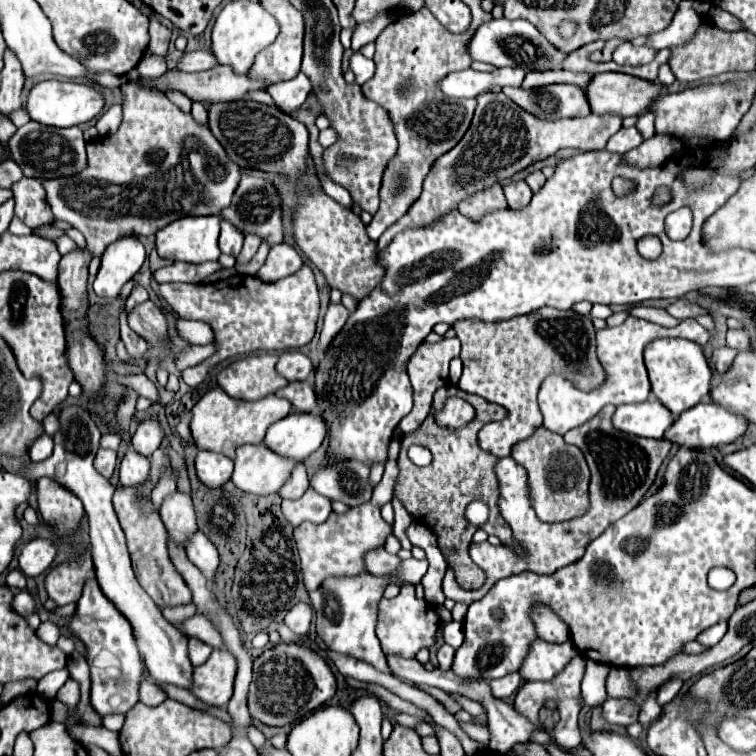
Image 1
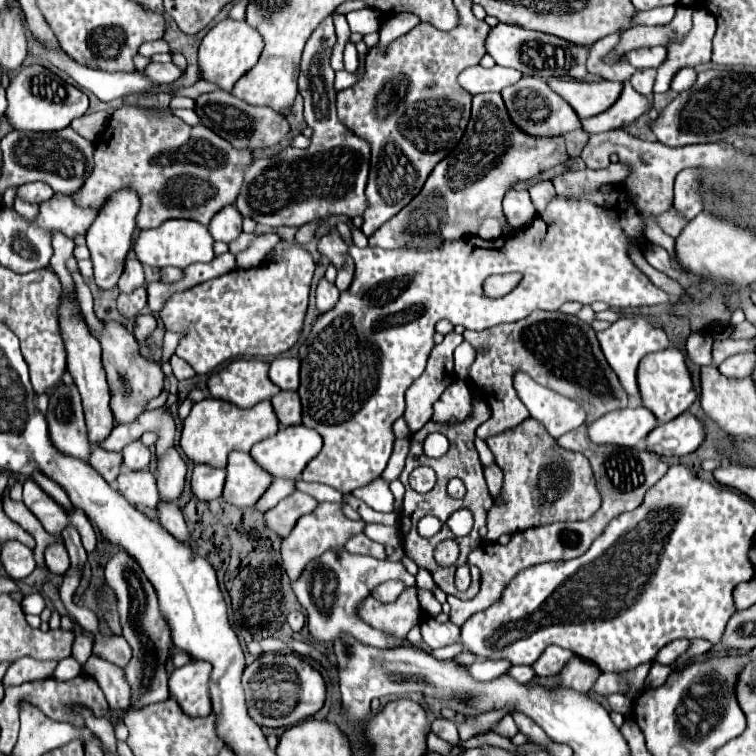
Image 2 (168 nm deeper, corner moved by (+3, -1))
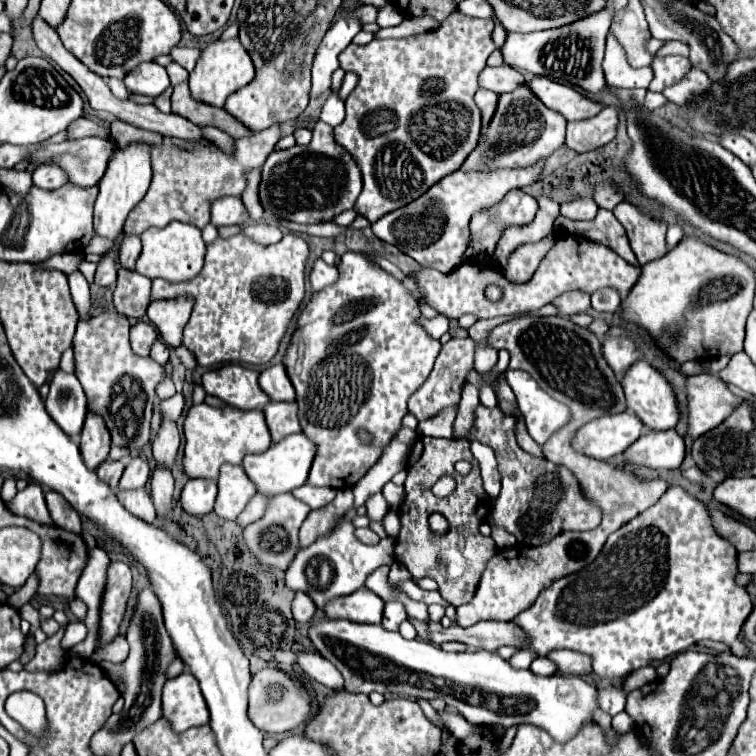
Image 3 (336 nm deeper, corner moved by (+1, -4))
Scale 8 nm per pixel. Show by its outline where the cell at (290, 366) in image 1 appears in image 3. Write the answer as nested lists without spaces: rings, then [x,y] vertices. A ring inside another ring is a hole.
[[[275,364],[267,370],[263,370],[259,376],[259,386],[275,402],[295,400],[295,388],[293,388],[287,372],[283,370],[283,364]]]

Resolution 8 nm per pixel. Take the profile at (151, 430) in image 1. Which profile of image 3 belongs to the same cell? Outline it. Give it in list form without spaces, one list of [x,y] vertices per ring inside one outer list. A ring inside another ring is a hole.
[[[133,458],[133,460],[127,464],[127,468],[125,468],[125,472],[123,472],[121,480],[119,480],[119,490],[143,488],[143,486],[147,484],[147,480],[149,480],[149,474],[151,474],[151,470],[149,470],[147,460],[143,460],[143,458]]]

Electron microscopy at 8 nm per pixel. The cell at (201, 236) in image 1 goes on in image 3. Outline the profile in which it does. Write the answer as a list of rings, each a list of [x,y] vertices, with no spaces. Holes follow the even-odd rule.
[[[169,222],[165,228],[149,228],[141,234],[141,242],[143,242],[143,250],[141,250],[141,256],[137,258],[135,270],[147,276],[149,280],[161,278],[161,280],[167,280],[169,284],[189,282],[203,268],[205,242],[201,238],[201,230],[191,224]]]

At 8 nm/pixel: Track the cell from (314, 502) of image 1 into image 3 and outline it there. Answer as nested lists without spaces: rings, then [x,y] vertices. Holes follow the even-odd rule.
[[[277,494],[277,496],[273,496],[269,500],[269,504],[267,504],[265,514],[257,522],[249,524],[243,530],[245,544],[247,544],[249,552],[255,556],[255,560],[259,560],[261,564],[267,564],[267,566],[275,566],[279,570],[287,570],[291,560],[295,558],[297,550],[299,550],[297,532],[299,532],[303,520],[307,518],[307,512],[311,512],[311,508],[307,504],[303,504],[301,500],[297,500],[293,494]]]

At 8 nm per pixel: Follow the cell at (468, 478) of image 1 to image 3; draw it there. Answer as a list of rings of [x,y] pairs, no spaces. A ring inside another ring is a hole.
[[[417,436],[409,462],[407,462],[407,480],[405,480],[405,502],[399,508],[401,518],[401,532],[395,538],[395,560],[405,564],[405,568],[411,572],[413,580],[421,578],[433,578],[439,584],[441,596],[451,602],[453,606],[467,604],[471,596],[477,590],[477,584],[481,580],[483,568],[491,554],[497,552],[497,546],[493,538],[485,538],[479,532],[481,522],[489,514],[491,498],[481,486],[479,466],[469,450],[469,440],[449,440],[449,438],[429,438],[429,436]],[[457,460],[467,460],[471,464],[471,472],[467,476],[461,476],[455,472],[453,464]],[[441,476],[453,476],[457,480],[457,490],[447,498],[437,498],[431,492],[431,486]],[[433,512],[439,512],[449,522],[449,532],[443,536],[437,536],[429,528],[429,516]],[[445,550],[451,554],[459,554],[465,560],[445,560]]]

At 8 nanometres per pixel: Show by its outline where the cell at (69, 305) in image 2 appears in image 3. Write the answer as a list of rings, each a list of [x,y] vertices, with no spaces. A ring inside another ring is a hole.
[[[87,414],[79,436],[79,448],[83,462],[91,470],[97,470],[97,466],[107,460],[111,448],[111,436],[97,414]]]

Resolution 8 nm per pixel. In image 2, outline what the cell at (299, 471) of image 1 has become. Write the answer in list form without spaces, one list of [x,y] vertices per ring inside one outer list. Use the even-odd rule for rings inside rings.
[[[273,479],[271,487],[263,493],[263,497],[257,501],[257,507],[261,511],[269,511],[275,507],[283,497],[289,497],[289,493],[295,491],[295,481],[285,481],[285,479]]]

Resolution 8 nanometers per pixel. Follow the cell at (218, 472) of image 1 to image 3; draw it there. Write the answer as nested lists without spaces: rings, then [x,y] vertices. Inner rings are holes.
[[[189,480],[181,492],[181,508],[191,516],[205,516],[213,510],[217,496],[217,482],[213,480]]]

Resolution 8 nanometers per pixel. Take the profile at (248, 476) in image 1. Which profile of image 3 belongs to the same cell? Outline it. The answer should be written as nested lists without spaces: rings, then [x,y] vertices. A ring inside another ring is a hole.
[[[223,464],[217,486],[219,494],[213,512],[223,520],[235,520],[257,492],[253,482],[245,476],[245,470],[233,464]]]

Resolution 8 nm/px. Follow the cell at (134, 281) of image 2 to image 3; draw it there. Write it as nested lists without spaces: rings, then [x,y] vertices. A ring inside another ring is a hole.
[[[123,236],[123,242],[119,246],[119,264],[123,268],[133,270],[135,268],[135,260],[139,258],[141,252],[141,240],[139,236]]]

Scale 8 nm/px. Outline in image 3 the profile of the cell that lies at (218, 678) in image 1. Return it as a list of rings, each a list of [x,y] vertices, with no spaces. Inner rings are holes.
[[[183,672],[177,678],[167,680],[163,686],[163,716],[175,734],[181,734],[189,728],[209,724],[209,712],[201,688],[191,676]]]

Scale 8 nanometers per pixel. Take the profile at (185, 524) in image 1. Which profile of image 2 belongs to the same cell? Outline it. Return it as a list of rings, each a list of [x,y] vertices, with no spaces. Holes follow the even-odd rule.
[[[169,449],[167,455],[161,457],[157,465],[157,485],[159,485],[159,497],[161,501],[179,503],[179,497],[183,493],[185,485],[185,461],[175,449]]]

